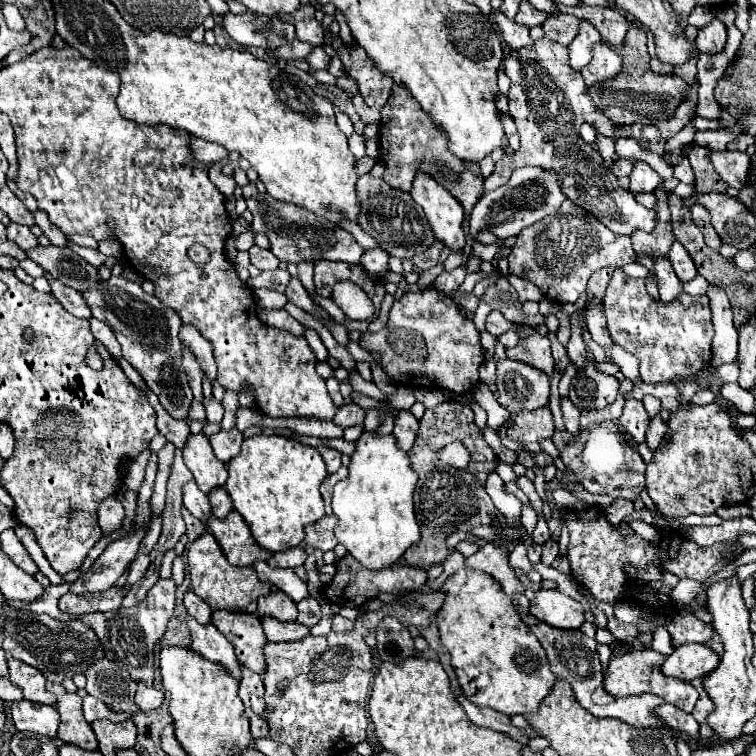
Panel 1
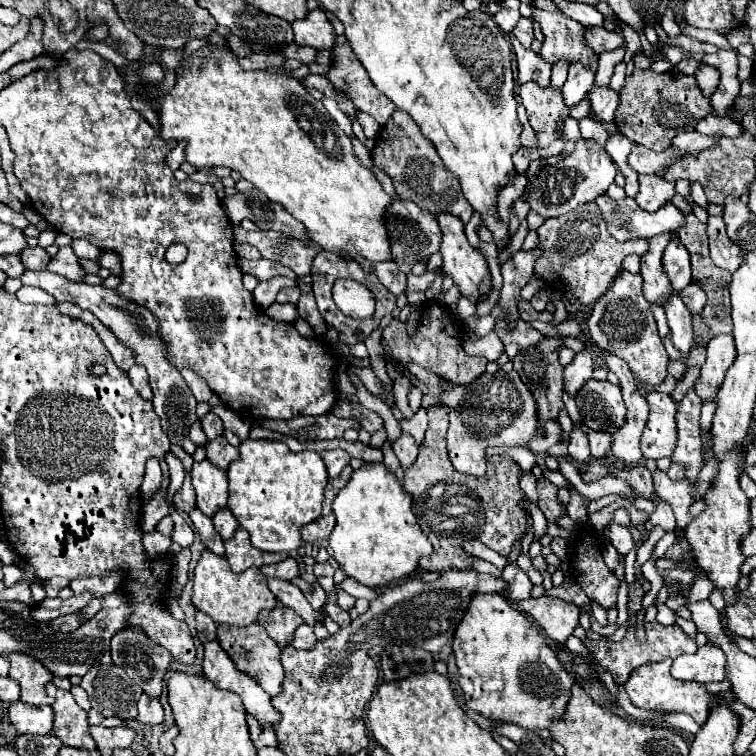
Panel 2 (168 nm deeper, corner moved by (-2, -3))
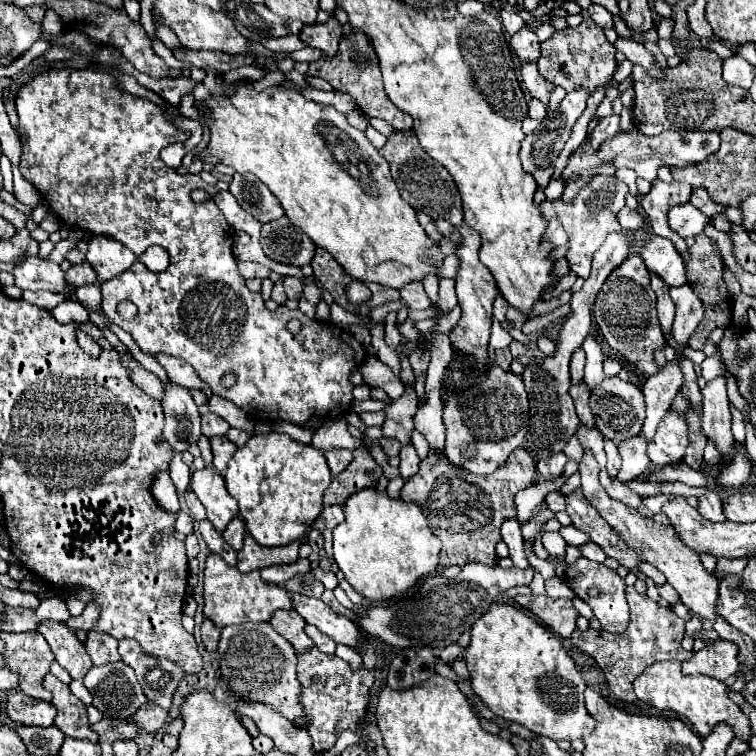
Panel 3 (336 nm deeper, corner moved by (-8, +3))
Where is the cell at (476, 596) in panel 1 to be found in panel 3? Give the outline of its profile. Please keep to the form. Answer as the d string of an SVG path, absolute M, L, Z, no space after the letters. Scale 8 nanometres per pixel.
M492 603L470 633L472 641L464 657L472 689L494 715L520 723L552 741L574 741L594 731L596 721L584 705L586 683L562 641L550 629L530 619L518 607Z

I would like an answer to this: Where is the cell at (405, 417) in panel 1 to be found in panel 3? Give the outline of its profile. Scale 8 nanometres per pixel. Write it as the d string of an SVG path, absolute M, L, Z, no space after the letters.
M406 445L406 447L402 447L400 449L400 475L404 477L404 479L410 479L416 471L418 471L418 465L420 465L420 459L418 459L418 455L416 455L416 449L412 447L412 445Z

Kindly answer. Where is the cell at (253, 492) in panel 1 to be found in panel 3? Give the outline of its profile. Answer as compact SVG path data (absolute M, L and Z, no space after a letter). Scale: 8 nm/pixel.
M276 431L252 435L228 461L224 473L226 489L238 501L248 533L262 547L280 547L298 541L320 515L322 495L330 479L324 453Z

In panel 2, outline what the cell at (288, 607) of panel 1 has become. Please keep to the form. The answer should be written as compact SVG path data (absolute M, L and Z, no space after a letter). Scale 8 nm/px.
M278 605L274 609L262 609L258 613L258 623L264 625L264 629L268 631L268 635L278 643L278 645L288 645L288 641L292 639L292 629L296 629L296 625L302 623L302 617L296 615L296 611Z

